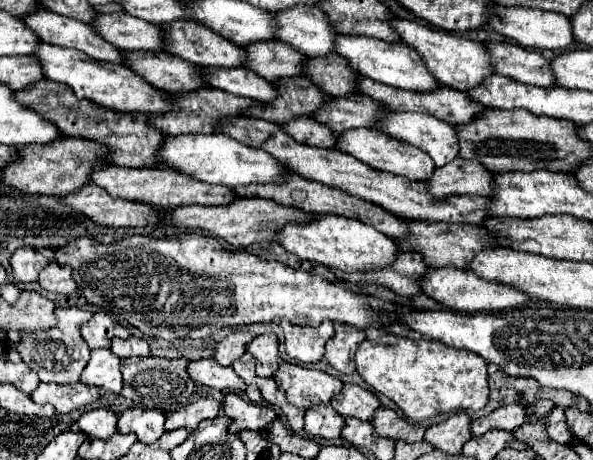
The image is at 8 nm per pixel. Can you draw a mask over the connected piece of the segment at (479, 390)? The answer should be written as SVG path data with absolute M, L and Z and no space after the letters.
M392 333L374 341L366 339L358 345L356 369L374 391L392 399L412 421L464 409L480 411L488 403L486 361L476 353L452 349L432 339L410 339Z

